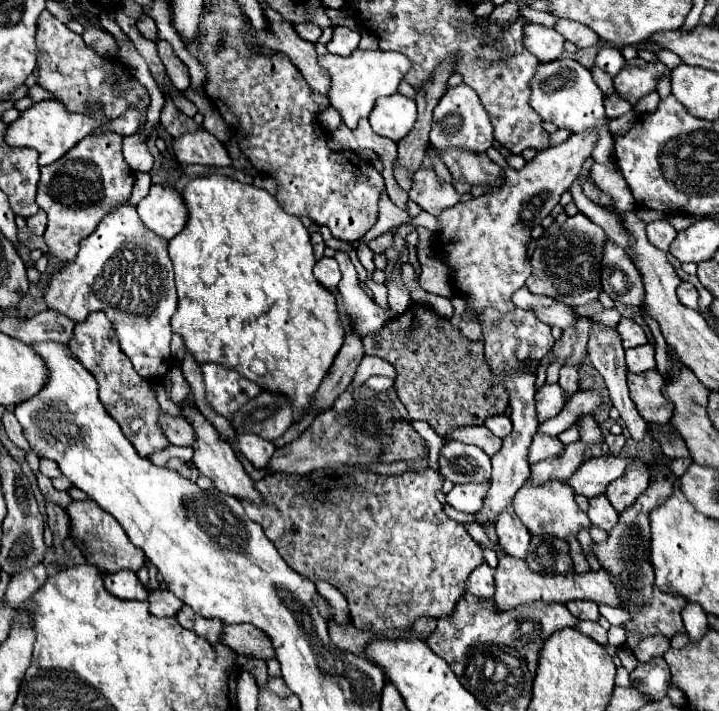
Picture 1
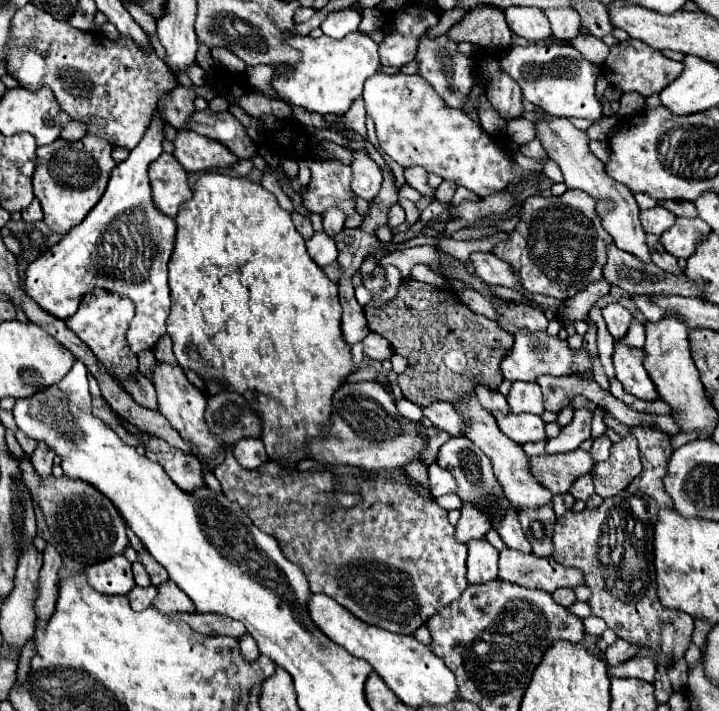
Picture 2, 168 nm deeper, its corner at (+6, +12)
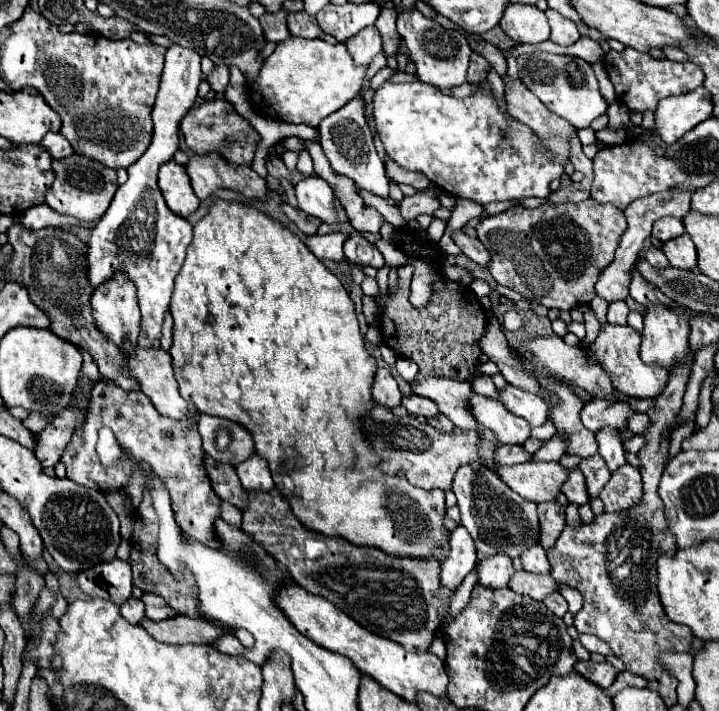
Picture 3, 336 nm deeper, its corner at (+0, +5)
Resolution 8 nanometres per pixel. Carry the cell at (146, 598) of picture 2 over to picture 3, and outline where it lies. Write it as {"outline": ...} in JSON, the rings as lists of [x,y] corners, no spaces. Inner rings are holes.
{"outline":[[[131,597],[125,601],[125,605],[121,605],[121,615],[129,623],[141,623],[145,619],[145,603],[137,597]]]}

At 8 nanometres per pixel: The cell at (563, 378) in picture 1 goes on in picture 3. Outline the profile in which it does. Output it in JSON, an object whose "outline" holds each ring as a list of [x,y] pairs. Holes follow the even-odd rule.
{"outline":[[[546,421],[542,426],[533,428],[531,431],[531,437],[534,439],[547,441],[551,439],[556,433],[554,425],[550,421]]]}

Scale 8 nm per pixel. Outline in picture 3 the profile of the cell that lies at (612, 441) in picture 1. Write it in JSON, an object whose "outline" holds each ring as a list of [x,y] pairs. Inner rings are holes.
{"outline":[[[593,455],[593,457],[587,457],[579,463],[579,469],[583,471],[585,479],[587,479],[587,487],[589,487],[589,495],[591,497],[597,497],[599,491],[603,489],[603,485],[609,481],[609,469],[607,469],[607,463],[601,459],[601,455]]]}

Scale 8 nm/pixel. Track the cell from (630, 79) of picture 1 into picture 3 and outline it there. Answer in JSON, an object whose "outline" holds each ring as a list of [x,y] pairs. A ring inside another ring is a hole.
{"outline":[[[625,49],[621,53],[609,51],[603,57],[607,75],[615,87],[617,97],[631,109],[631,111],[649,111],[655,109],[657,103],[669,95],[679,95],[697,89],[703,85],[703,71],[691,61],[673,63],[669,59],[653,59],[649,53],[641,53],[635,49]]]}

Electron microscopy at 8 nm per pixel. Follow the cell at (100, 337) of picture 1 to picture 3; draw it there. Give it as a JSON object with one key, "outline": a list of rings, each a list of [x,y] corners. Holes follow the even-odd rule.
{"outline":[[[115,275],[113,281],[97,287],[97,291],[91,295],[91,307],[97,329],[119,349],[129,337],[135,337],[137,341],[141,315],[135,287],[129,283],[129,279],[125,279],[125,275]]]}

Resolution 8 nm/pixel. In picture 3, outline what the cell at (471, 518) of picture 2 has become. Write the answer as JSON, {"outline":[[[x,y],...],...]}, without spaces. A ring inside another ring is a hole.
{"outline":[[[465,527],[451,531],[449,557],[441,565],[441,583],[457,589],[465,575],[477,565],[477,547]]]}

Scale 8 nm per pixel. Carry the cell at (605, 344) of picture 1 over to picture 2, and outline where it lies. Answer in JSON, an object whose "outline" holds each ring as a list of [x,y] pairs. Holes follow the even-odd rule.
{"outline":[[[629,434],[621,442],[611,446],[611,456],[603,464],[597,464],[593,468],[591,478],[595,484],[595,492],[601,498],[611,498],[623,492],[639,472],[639,448],[635,438]]]}

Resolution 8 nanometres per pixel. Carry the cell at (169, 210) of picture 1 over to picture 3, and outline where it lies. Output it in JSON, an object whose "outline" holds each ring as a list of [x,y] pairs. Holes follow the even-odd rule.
{"outline":[[[167,161],[159,167],[159,189],[167,207],[179,217],[189,217],[199,207],[199,199],[193,193],[185,167],[175,161]]]}

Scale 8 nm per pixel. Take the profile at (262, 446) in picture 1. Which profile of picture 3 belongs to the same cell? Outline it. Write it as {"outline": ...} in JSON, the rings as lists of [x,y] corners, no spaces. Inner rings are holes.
{"outline":[[[257,453],[251,455],[247,461],[239,463],[235,469],[237,469],[237,475],[245,489],[259,489],[259,491],[273,489],[269,463],[263,457],[259,457]]]}

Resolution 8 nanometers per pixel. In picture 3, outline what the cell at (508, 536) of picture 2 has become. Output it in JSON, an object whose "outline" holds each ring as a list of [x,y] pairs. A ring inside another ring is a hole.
{"outline":[[[533,545],[523,551],[521,555],[523,569],[531,573],[549,573],[549,561],[547,561],[547,551],[541,545]]]}

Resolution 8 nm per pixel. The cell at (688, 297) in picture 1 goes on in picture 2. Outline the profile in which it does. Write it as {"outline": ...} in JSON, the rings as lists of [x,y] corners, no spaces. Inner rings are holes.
{"outline":[[[651,252],[651,260],[665,272],[671,272],[671,274],[681,274],[681,268],[677,264],[677,258],[667,254],[667,252]]]}

